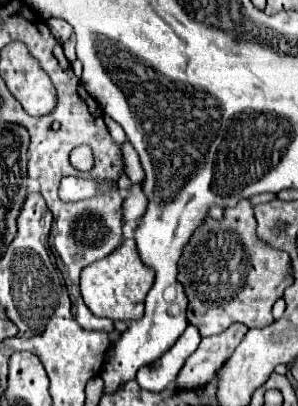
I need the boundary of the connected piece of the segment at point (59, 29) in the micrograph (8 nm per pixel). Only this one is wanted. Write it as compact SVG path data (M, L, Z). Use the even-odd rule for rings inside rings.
M51 18L51 20L47 20L47 24L49 24L51 32L55 34L55 38L57 38L59 42L67 42L69 36L73 34L71 26L69 26L67 22L63 22L63 20L55 20L55 18Z

